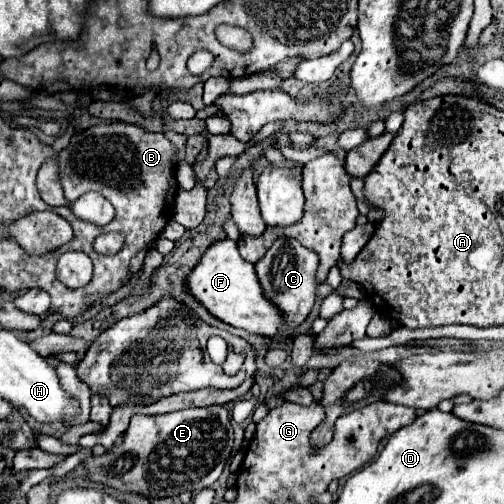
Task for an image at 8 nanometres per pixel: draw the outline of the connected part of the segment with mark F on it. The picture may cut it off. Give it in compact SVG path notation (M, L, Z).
M230 238L216 242L206 250L196 268L188 274L186 284L194 298L198 298L212 316L220 318L230 326L244 328L252 334L262 336L276 336L284 330L284 314L280 312L280 308L274 308L272 300L264 296L254 264L240 258L236 242L232 242Z

